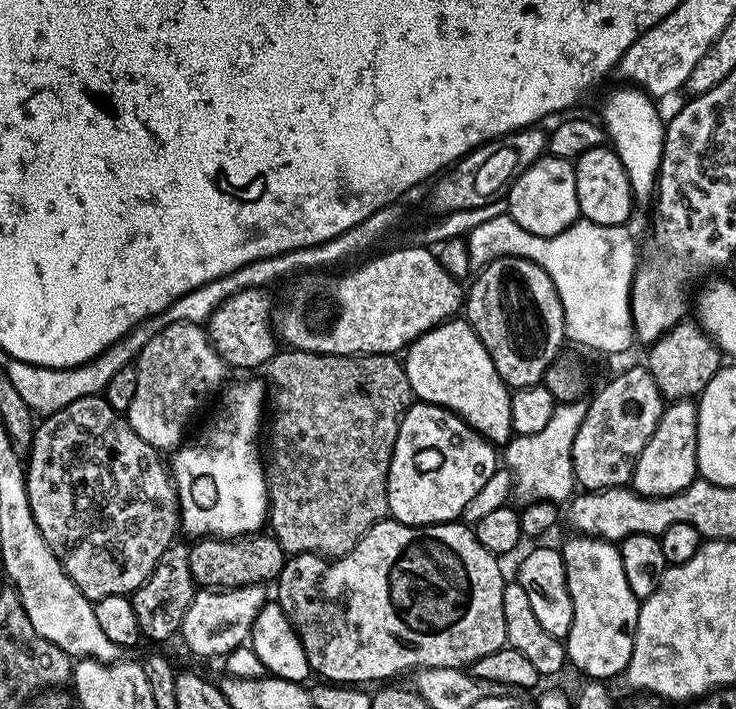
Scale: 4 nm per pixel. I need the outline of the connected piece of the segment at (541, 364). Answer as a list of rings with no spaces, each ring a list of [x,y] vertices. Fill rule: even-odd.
[[[503,256],[479,269],[472,282],[472,289],[466,292],[466,319],[478,334],[482,346],[486,346],[494,362],[494,370],[498,370],[504,383],[512,390],[541,383],[547,368],[566,344],[562,302],[558,298],[558,290],[554,290],[554,282],[550,282],[550,274],[526,258]]]

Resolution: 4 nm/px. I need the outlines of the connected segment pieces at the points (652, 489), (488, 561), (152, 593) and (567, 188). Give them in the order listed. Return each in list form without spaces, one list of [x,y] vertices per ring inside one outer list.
[[[695,399],[665,403],[662,418],[654,434],[650,434],[650,442],[642,446],[642,454],[638,454],[632,471],[630,487],[639,496],[673,496],[686,491],[697,480],[698,410],[696,405]]]
[[[385,518],[379,520],[374,526],[370,526],[370,530],[366,530],[364,537],[356,543],[354,550],[350,550],[344,556],[338,556],[332,559],[325,559],[325,557],[314,552],[301,552],[299,554],[292,554],[284,561],[284,569],[280,575],[279,580],[275,581],[274,589],[276,588],[276,596],[274,596],[275,603],[280,604],[282,610],[285,611],[286,618],[292,623],[293,630],[301,638],[301,644],[305,647],[306,658],[309,659],[309,666],[311,671],[319,677],[321,681],[331,682],[334,684],[350,684],[353,686],[368,686],[371,685],[371,680],[380,680],[376,682],[388,682],[391,676],[396,676],[399,672],[404,672],[407,668],[411,670],[419,670],[422,668],[463,668],[467,669],[478,658],[486,658],[486,654],[494,654],[499,648],[505,647],[508,643],[506,638],[506,618],[502,615],[502,590],[506,583],[504,572],[500,569],[501,561],[490,550],[486,550],[486,546],[482,546],[482,542],[478,542],[475,531],[469,525],[463,522],[449,522],[447,524],[399,524],[398,521]]]
[[[174,542],[164,551],[146,582],[142,582],[142,586],[131,593],[134,615],[138,617],[140,631],[147,639],[148,636],[152,640],[175,637],[182,626],[182,618],[186,618],[186,610],[190,610],[190,602],[196,597],[198,586],[190,572],[189,545],[180,543]]]
[[[547,154],[535,160],[512,181],[506,193],[506,212],[518,226],[530,230],[530,234],[553,236],[570,227],[580,216],[573,161]]]

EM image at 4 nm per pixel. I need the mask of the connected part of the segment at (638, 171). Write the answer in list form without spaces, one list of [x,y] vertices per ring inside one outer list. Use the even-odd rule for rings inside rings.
[[[635,86],[616,88],[604,100],[602,127],[630,178],[630,190],[637,201],[653,199],[664,149],[665,121],[656,113],[653,97]]]

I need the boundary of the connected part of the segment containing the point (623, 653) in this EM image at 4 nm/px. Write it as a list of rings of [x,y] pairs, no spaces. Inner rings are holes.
[[[572,534],[562,547],[562,555],[574,606],[574,622],[566,637],[571,667],[576,667],[589,681],[611,681],[611,676],[619,677],[628,668],[641,601],[630,590],[630,582],[626,582],[620,549],[613,541]]]

